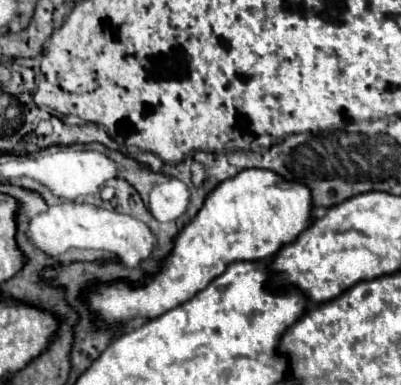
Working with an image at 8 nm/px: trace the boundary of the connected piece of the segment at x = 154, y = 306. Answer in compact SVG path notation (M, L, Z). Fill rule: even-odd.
M246 169L238 173L234 179L220 183L204 201L204 207L198 215L178 233L174 239L176 247L172 255L166 259L162 273L148 279L144 287L132 287L126 283L112 283L112 285L98 285L94 293L88 295L90 311L98 315L100 327L114 327L126 323L132 317L148 317L154 319L176 305L186 303L192 299L200 289L204 289L212 279L226 271L230 263L236 261L258 261L258 259L272 259L284 245L296 241L296 237L308 229L312 223L312 191L296 181L286 181L282 175L270 169Z

